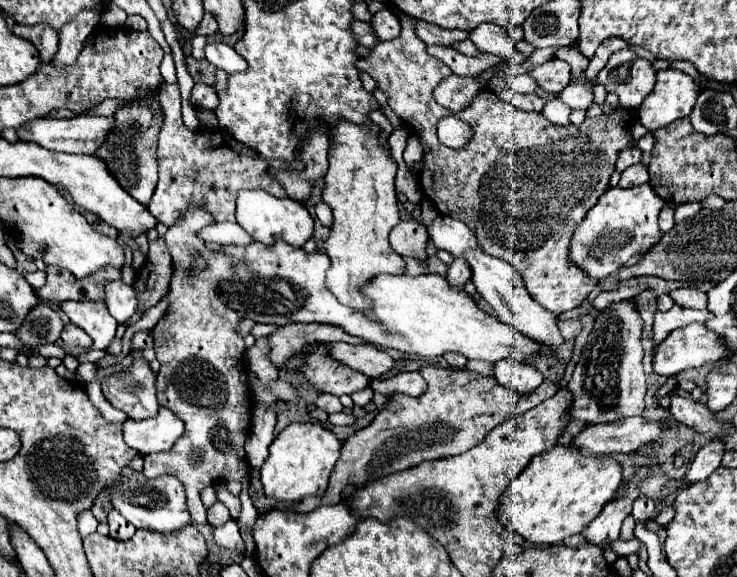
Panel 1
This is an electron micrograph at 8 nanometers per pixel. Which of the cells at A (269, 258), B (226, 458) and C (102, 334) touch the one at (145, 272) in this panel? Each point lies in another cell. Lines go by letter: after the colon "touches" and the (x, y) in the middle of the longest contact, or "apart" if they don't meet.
A: apart
B: touches (168, 249)
C: apart

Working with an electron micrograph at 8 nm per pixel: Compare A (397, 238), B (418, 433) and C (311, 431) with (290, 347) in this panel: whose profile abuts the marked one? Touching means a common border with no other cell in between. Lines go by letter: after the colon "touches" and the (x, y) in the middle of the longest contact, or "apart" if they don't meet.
A: apart
B: apart
C: apart

